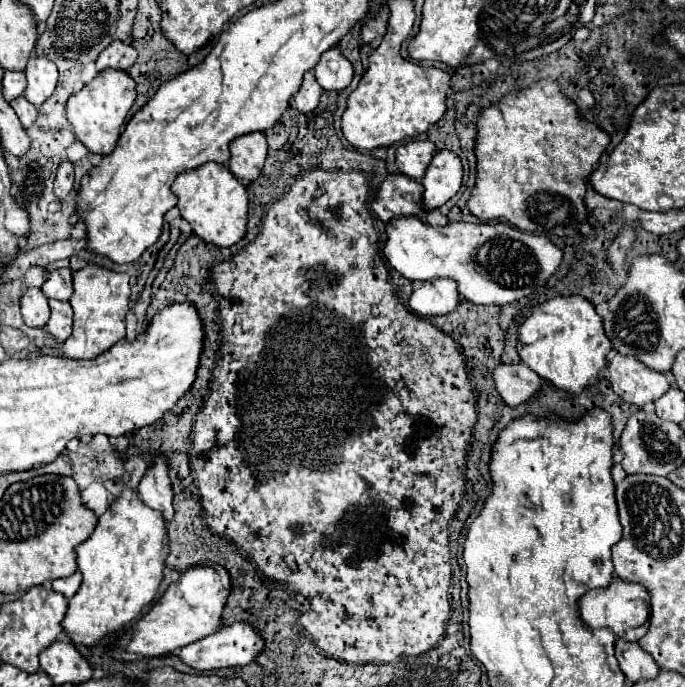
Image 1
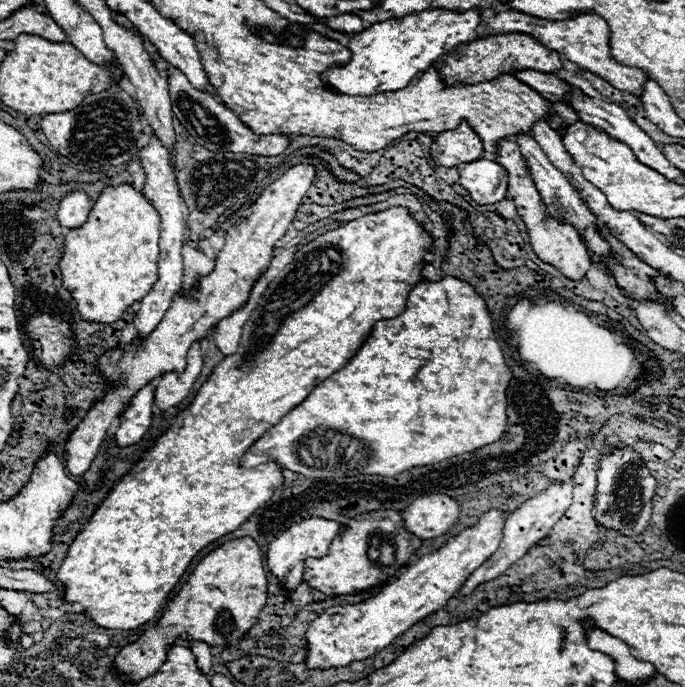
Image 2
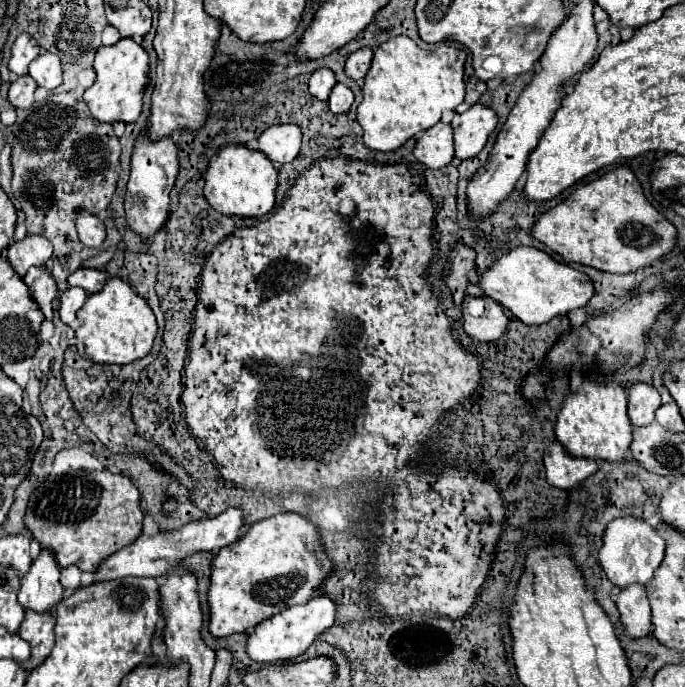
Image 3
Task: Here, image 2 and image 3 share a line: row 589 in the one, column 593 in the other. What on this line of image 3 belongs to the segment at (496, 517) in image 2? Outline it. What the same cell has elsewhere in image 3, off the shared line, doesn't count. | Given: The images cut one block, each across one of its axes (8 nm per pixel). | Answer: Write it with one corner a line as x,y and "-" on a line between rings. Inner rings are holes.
586,380
580,392
566,398
556,422
556,440
566,448
570,456
606,460
622,464
630,460
632,424
626,414
626,392
620,384
610,382
606,386

